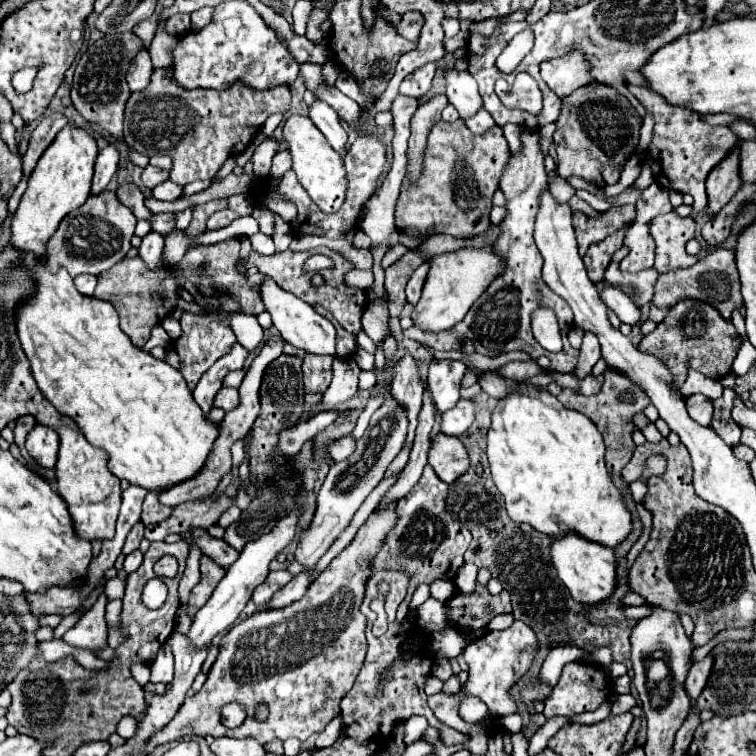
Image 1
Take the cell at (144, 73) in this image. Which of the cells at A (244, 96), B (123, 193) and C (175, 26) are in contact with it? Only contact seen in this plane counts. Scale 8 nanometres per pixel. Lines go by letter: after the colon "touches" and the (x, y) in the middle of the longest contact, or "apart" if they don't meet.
A: touches (147, 85)
B: apart
C: apart

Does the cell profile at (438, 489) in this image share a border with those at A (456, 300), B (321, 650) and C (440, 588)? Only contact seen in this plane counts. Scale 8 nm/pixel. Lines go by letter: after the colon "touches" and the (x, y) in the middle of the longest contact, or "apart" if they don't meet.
A: apart
B: touches (384, 538)
C: touches (442, 578)

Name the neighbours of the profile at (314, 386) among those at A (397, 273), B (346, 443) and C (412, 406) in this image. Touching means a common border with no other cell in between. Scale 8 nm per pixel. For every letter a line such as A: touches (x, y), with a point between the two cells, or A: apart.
A: apart
B: apart
C: apart

